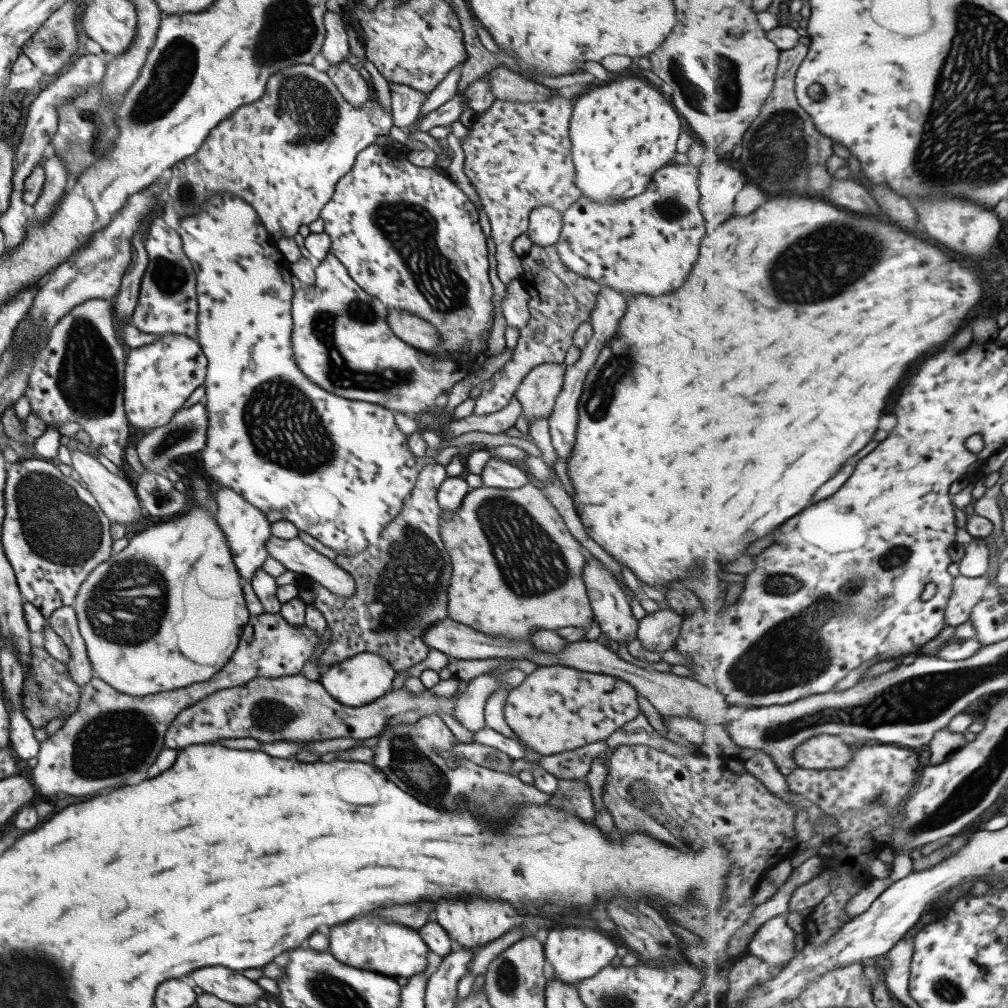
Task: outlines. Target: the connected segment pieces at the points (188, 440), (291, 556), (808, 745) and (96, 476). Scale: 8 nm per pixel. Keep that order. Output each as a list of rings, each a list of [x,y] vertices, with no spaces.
[[[203,401],[177,410],[165,425],[148,430],[147,434],[139,438],[134,449],[143,470],[164,475],[171,460],[178,456],[197,454],[205,447],[207,427],[208,418]]]
[[[301,534],[289,540],[271,535],[268,536],[265,548],[268,556],[281,562],[286,570],[298,573],[305,580],[310,579],[331,594],[345,598],[355,594],[353,577],[302,539]]]
[[[820,734],[800,744],[792,754],[799,767],[813,770],[838,769],[853,758],[851,746],[839,736]]]
[[[77,450],[70,452],[70,459],[72,469],[79,475],[81,478],[80,481],[86,484],[87,490],[96,500],[99,508],[109,519],[110,523],[117,522],[124,524],[127,528],[127,526],[132,526],[135,520],[139,520],[139,518],[145,514],[134,493],[134,487],[131,487],[131,484],[121,475],[116,476],[112,474],[107,471],[96,458],[91,458],[91,456],[87,456],[87,454],[81,454],[81,452],[77,452]]]

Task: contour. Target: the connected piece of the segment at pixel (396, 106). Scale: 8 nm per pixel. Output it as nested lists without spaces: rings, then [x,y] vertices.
[[[389,82],[388,87],[392,125],[400,129],[410,126],[418,118],[421,105],[426,101],[427,94],[394,82]]]

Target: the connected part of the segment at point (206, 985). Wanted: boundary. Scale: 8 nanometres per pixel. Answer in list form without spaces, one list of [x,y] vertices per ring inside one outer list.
[[[223,966],[199,968],[193,970],[189,976],[203,992],[236,1006],[253,1004],[263,997],[263,989],[256,981],[251,982],[243,975],[235,974],[235,971],[227,970]]]

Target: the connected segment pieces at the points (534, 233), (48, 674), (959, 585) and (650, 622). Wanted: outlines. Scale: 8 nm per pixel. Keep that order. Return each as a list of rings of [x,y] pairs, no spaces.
[[[551,206],[530,210],[527,216],[528,228],[525,232],[529,241],[540,247],[554,245],[561,231],[561,215],[561,211]]]
[[[31,646],[31,660],[29,660],[29,674],[24,676],[21,702],[23,715],[31,722],[33,728],[48,728],[65,720],[77,709],[81,691],[75,682],[67,676],[65,665],[52,658],[43,647]]]
[[[961,575],[954,579],[954,589],[946,608],[946,623],[949,626],[961,626],[971,620],[972,610],[983,600],[987,584],[986,575],[977,578]]]
[[[671,608],[646,613],[638,621],[636,630],[636,637],[641,642],[643,650],[659,653],[672,650],[682,619],[683,615],[677,614]]]

